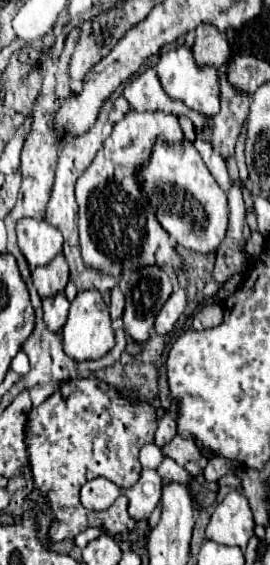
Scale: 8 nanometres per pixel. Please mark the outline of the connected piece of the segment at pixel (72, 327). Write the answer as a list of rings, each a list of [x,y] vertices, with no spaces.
[[[95,288],[83,290],[83,292],[79,292],[75,296],[75,300],[71,302],[69,316],[67,316],[67,322],[63,326],[61,336],[63,336],[63,344],[65,344],[65,354],[71,356],[77,362],[81,362],[81,360],[97,360],[97,358],[105,356],[115,346],[109,308],[103,302],[103,296],[101,296],[99,290],[95,290]]]

